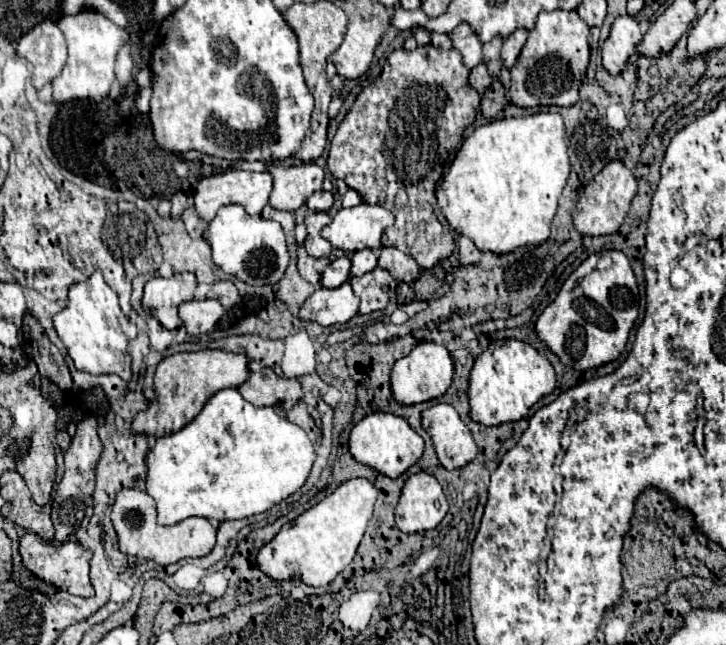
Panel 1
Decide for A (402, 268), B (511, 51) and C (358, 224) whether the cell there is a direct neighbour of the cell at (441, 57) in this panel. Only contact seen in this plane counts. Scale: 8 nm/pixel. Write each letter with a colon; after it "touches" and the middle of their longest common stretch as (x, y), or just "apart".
A: touches (405, 253)
B: apart
C: touches (385, 209)

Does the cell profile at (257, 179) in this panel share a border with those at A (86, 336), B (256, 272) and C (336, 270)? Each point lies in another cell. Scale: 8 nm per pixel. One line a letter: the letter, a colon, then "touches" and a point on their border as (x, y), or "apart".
A: apart
B: touches (239, 205)
C: apart

